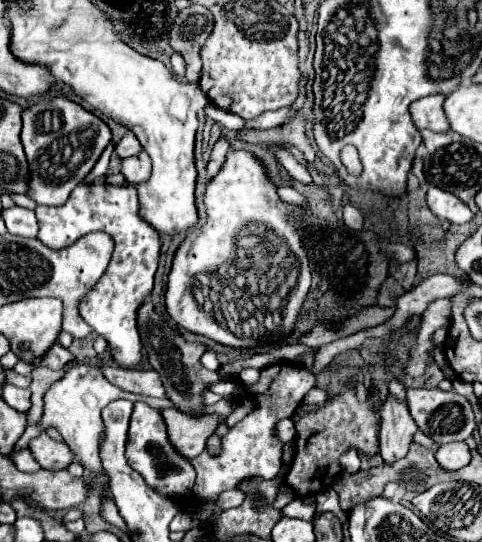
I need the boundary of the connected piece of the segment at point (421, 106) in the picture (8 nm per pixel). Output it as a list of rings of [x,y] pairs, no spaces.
[[[434,94],[434,96],[424,96],[420,100],[416,100],[412,106],[410,106],[410,114],[414,118],[414,124],[420,128],[420,130],[432,130],[432,132],[446,132],[450,130],[450,124],[448,124],[448,118],[444,114],[444,104],[446,96],[442,94]]]

